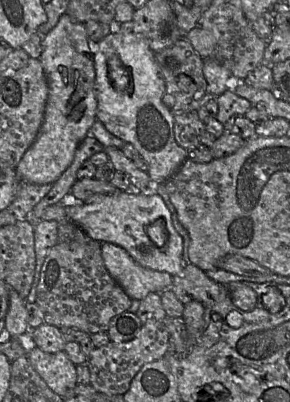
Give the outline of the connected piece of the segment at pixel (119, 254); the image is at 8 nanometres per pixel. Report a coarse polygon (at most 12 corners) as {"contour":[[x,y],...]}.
{"contour":[[101,243],[112,278],[132,300],[172,286],[172,276]]}

